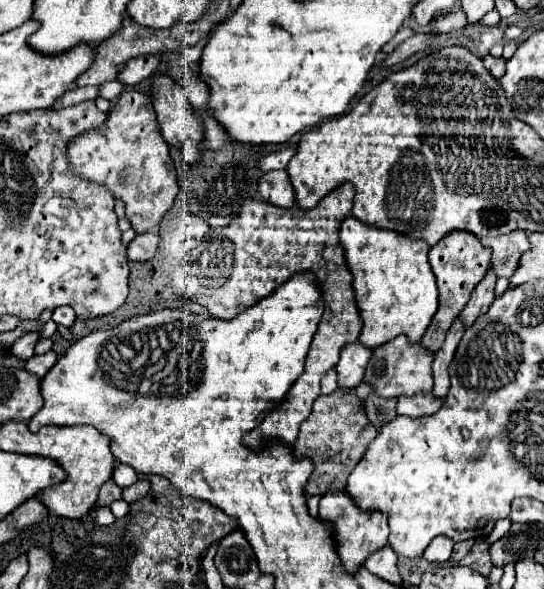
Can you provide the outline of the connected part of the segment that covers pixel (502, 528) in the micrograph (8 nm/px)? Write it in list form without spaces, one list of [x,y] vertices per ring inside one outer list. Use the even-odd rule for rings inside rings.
[[[500,519],[500,521],[496,523],[496,527],[494,527],[494,531],[490,533],[488,543],[494,543],[494,541],[498,541],[500,537],[504,537],[504,535],[508,533],[508,529],[510,529],[510,519]]]

